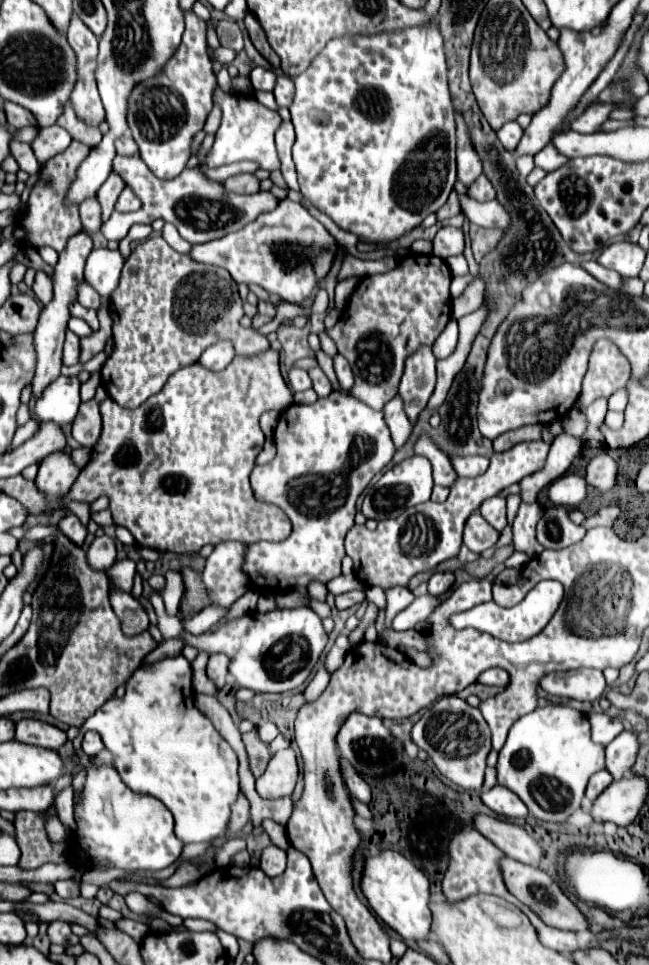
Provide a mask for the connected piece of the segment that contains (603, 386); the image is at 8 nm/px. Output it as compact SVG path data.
M602 338L592 346L590 366L582 382L580 402L582 406L592 404L596 398L612 396L624 388L630 378L630 366L626 356L614 346L614 342Z

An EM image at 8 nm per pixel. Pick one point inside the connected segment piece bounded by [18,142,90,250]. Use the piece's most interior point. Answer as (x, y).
(48, 223)

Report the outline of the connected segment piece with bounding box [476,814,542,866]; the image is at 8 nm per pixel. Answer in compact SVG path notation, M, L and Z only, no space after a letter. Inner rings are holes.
M480 814L476 816L476 830L480 830L480 834L484 834L506 856L528 866L540 866L542 848L522 826Z

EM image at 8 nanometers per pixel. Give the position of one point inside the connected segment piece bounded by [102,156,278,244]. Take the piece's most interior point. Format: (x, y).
(202, 210)

